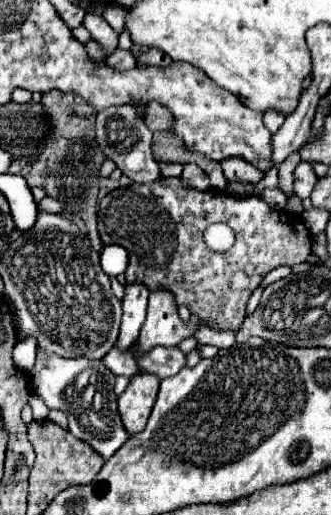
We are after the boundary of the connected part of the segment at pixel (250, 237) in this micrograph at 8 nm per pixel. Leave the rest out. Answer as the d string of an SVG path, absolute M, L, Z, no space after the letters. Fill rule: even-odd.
M161 179L145 185L129 185L109 193L99 205L99 237L103 245L121 245L129 253L125 271L127 283L141 281L149 291L165 289L173 293L175 305L185 305L201 321L217 331L237 331L245 319L245 309L251 293L261 285L263 277L281 265L293 267L305 263L311 255L311 235L303 221L291 213L269 207L259 197L233 197L217 191L195 191L181 183L181 179ZM211 223L229 223L235 233L235 243L227 253L211 251L203 241L203 231Z

